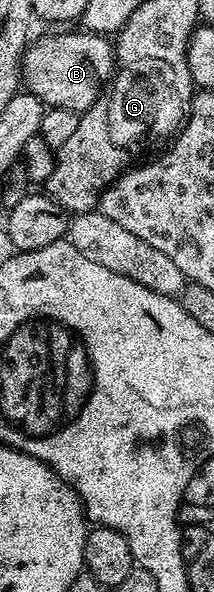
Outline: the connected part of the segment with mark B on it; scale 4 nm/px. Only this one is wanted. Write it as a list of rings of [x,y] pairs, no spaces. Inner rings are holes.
[[[77,29],[68,31],[65,35],[44,35],[40,40],[29,42],[24,48],[20,60],[20,73],[27,94],[38,97],[44,102],[45,108],[57,107],[71,111],[84,112],[101,98],[106,84],[111,80],[112,72],[116,69],[116,53],[113,44],[105,36],[90,31]]]

